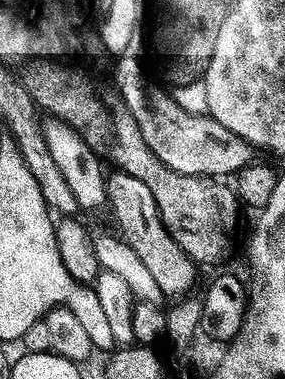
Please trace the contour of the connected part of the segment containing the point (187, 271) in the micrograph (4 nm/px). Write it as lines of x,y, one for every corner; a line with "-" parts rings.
113,171
108,174
106,178
106,191
108,193
108,206
112,208
115,217
119,223
119,227
123,230
121,233
123,240
130,245
130,247
139,255
143,264
150,270
152,276
160,285
164,296
171,297
171,295
179,295
177,297
188,296
189,292
197,283
197,271
199,271
198,264
193,262
188,254
177,243
176,239
172,237
171,232
167,229
164,219
158,209
155,197
145,184
140,182
123,172

